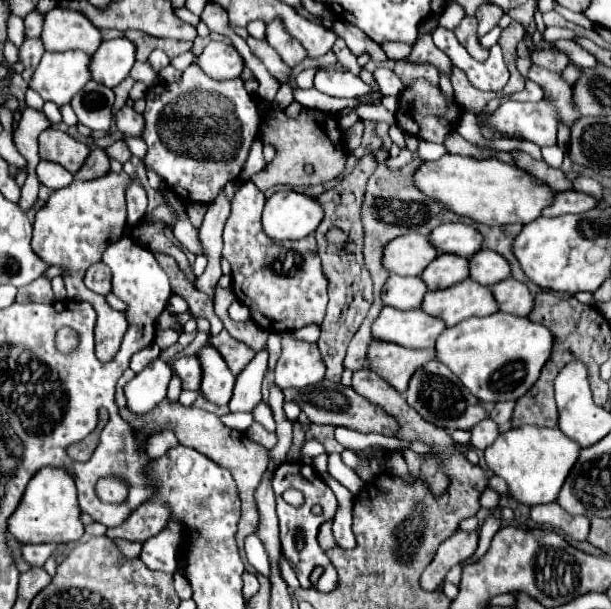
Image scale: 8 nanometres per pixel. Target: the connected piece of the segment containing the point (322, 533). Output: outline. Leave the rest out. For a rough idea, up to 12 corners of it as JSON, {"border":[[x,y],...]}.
{"border":[[331,520],[319,528],[317,540],[323,550],[335,546]]}

